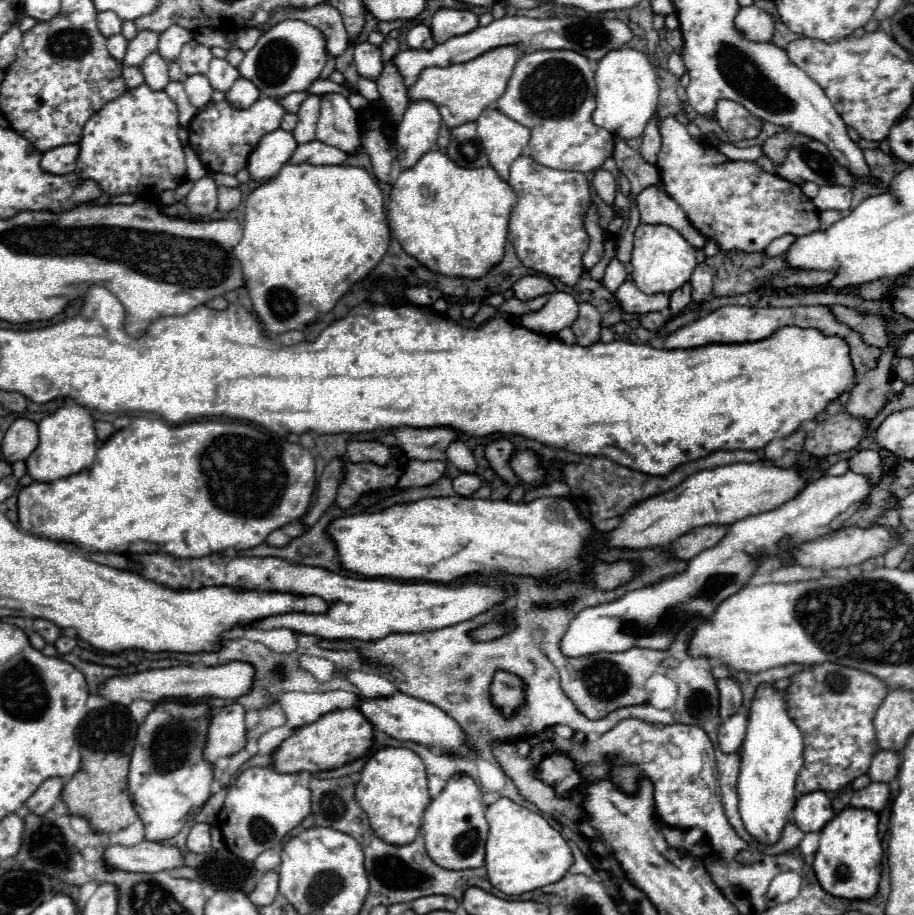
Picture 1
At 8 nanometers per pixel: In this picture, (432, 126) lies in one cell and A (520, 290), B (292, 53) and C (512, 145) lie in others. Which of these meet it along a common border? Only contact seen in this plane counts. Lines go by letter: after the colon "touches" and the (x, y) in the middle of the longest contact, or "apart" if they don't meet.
A: apart
B: apart
C: apart

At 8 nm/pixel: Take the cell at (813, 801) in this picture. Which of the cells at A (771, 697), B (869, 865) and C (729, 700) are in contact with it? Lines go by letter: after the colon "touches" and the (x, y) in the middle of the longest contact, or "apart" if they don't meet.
A: touches (794, 808)
B: touches (827, 823)
C: apart

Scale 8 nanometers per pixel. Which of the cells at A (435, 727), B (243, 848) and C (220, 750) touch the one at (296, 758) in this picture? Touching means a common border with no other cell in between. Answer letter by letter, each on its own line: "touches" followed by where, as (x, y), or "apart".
A: touches (367, 719)
B: touches (282, 772)
C: apart

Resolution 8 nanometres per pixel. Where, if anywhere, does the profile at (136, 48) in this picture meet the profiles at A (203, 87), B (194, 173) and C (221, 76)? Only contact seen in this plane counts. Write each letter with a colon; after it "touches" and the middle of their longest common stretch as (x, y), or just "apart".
A: apart
B: apart
C: apart

